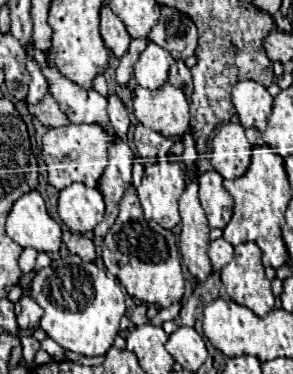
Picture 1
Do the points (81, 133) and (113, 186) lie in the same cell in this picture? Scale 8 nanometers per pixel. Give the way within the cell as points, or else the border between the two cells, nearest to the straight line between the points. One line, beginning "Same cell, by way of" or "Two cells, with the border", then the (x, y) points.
Two cells, with the border (99, 187), (100, 179), (102, 178), (103, 172), (105, 171), (105, 168), (108, 164), (108, 149), (109, 146), (114, 142), (114, 139)

